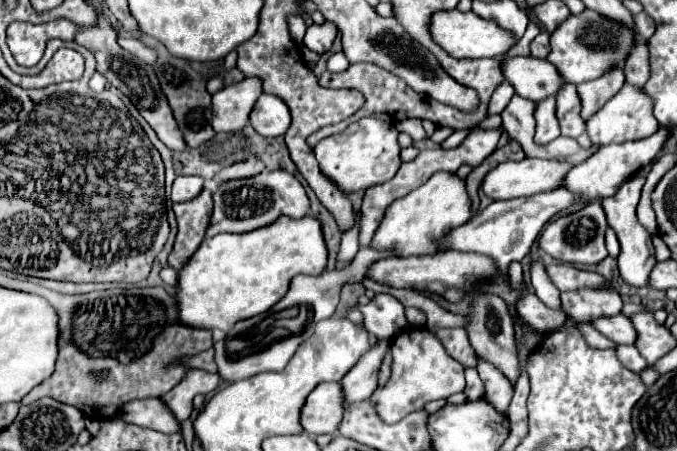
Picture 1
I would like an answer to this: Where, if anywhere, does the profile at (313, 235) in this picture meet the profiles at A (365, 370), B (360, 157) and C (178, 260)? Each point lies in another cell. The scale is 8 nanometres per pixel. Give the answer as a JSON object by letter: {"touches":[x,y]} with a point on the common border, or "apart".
{"A":"apart","B":"apart","C":{"touches":[193,254]}}

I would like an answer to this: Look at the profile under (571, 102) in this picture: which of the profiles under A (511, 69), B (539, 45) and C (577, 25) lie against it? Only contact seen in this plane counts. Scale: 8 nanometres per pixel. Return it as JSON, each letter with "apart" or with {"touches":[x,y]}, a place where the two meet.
{"A":{"touches":[558,89]},"B":"apart","C":{"touches":[570,82]}}

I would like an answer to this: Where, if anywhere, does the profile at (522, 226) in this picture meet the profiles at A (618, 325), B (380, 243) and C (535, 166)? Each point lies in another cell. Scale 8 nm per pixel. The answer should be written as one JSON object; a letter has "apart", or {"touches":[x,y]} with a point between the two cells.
{"A":"apart","B":{"touches":[451,230]},"C":{"touches":[526,196]}}

